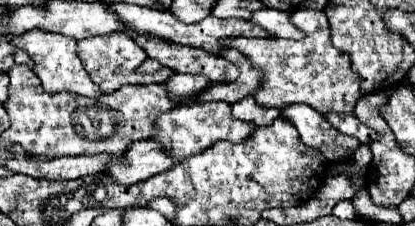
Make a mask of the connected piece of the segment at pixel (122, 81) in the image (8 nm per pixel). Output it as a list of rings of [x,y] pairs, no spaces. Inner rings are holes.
[[[115,32],[115,34],[101,34],[101,36],[91,36],[85,40],[77,40],[77,54],[83,60],[83,66],[87,68],[91,80],[99,86],[101,92],[111,94],[117,88],[125,86],[125,84],[151,84],[151,82],[165,82],[173,72],[167,68],[151,74],[151,76],[143,76],[137,74],[137,66],[147,58],[145,50],[125,32]]]

